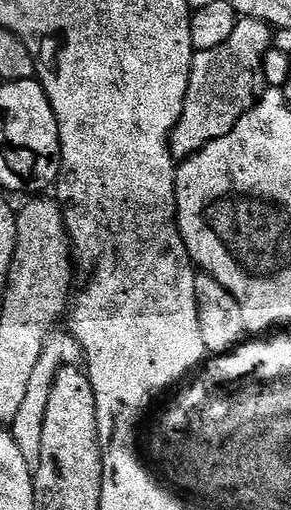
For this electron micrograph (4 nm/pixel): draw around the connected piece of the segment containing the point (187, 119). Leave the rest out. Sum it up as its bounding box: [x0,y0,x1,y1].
[170,17,271,160]

